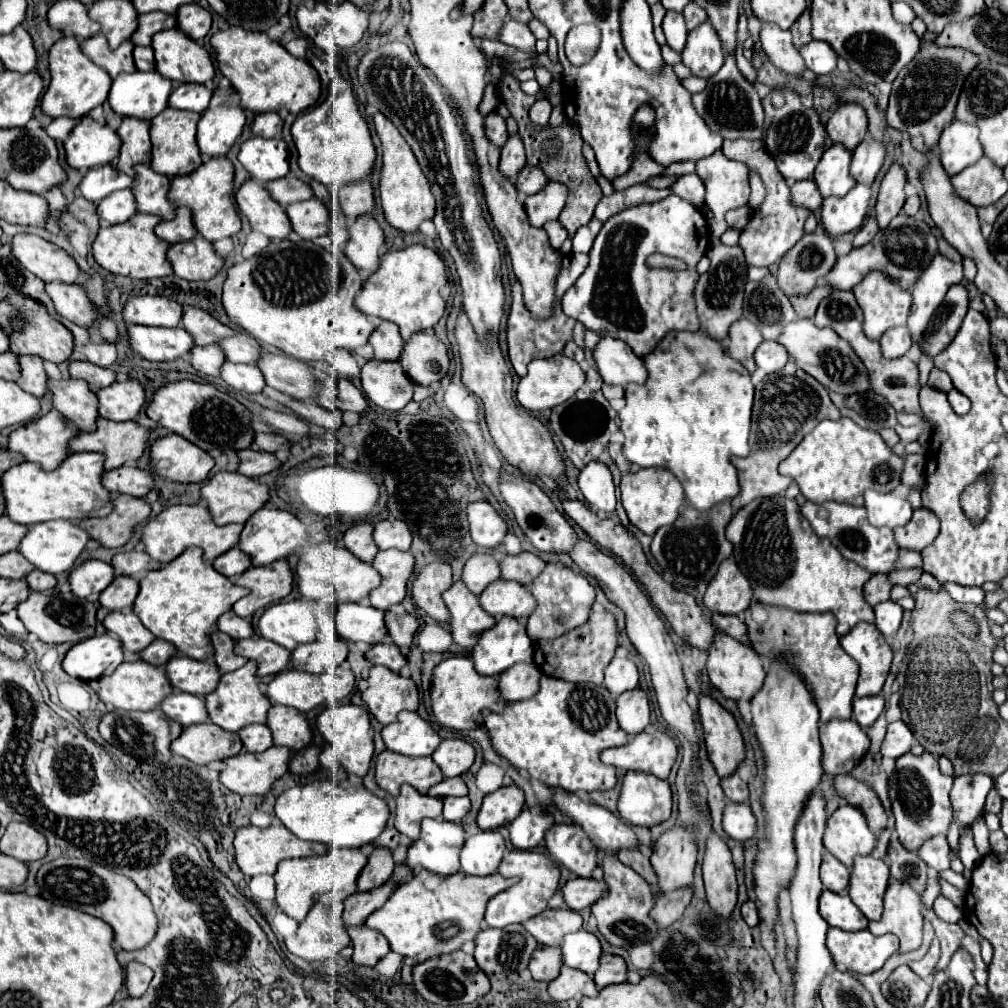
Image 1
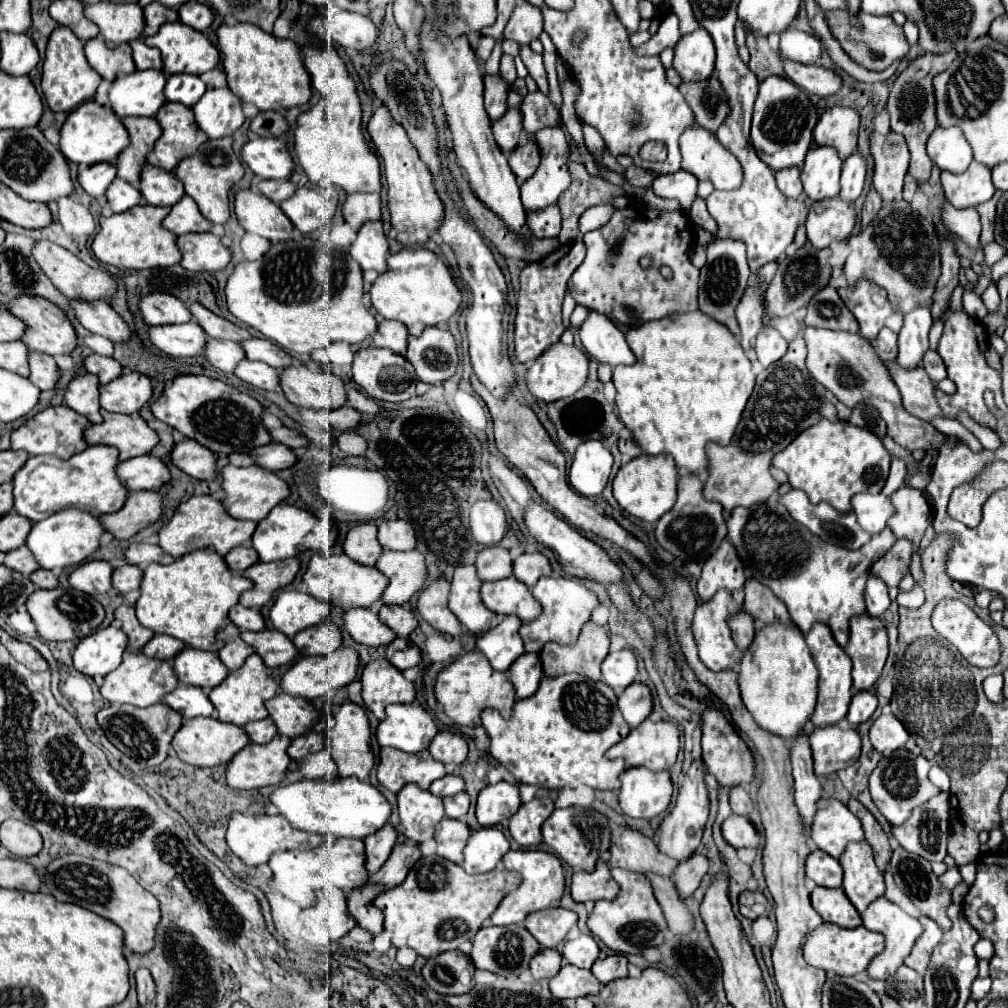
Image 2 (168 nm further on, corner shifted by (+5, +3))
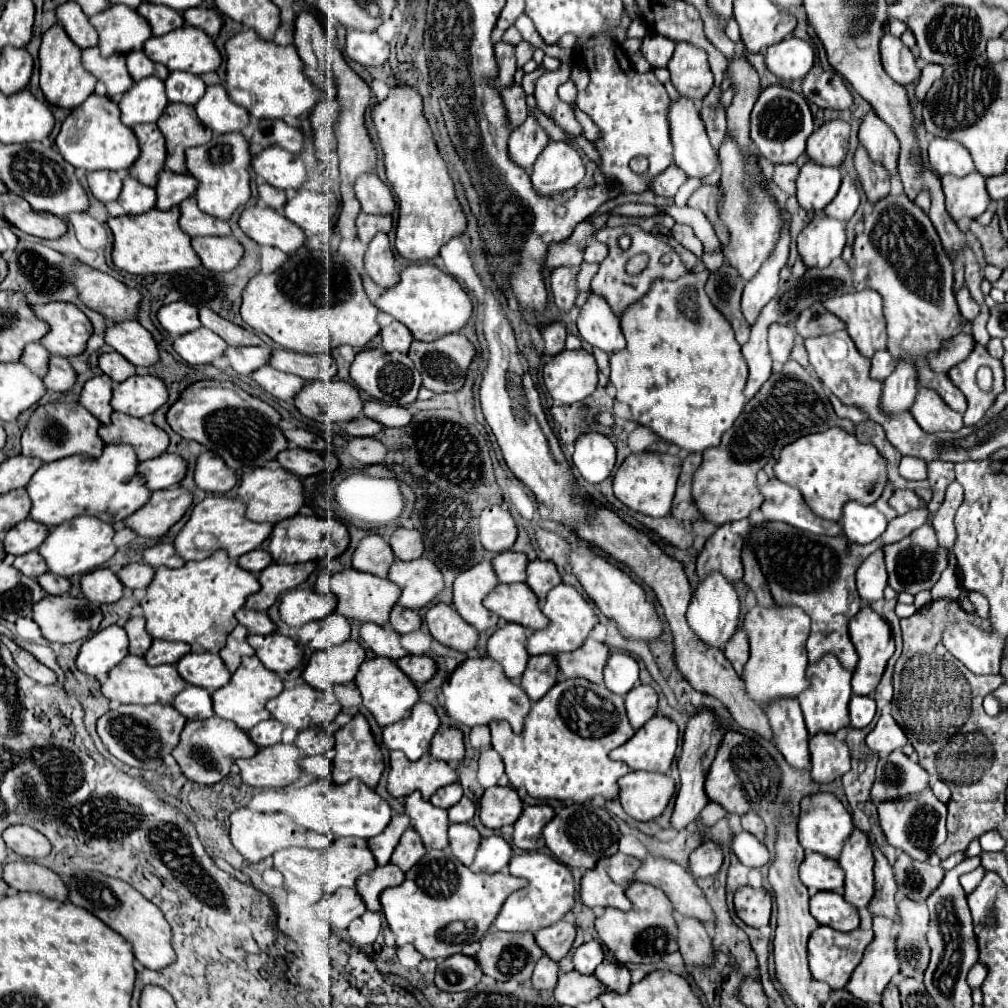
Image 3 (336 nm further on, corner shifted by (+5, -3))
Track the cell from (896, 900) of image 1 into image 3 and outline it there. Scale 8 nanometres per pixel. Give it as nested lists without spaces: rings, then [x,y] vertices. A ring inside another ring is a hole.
[[[875,916],[873,918],[875,940],[867,946],[861,964],[855,968],[849,984],[845,986],[855,998],[861,998],[861,1000],[867,1000],[867,1002],[879,1002],[881,994],[887,988],[887,984],[891,982],[891,978],[895,974],[899,974],[899,958],[897,958],[897,946],[895,946],[897,934],[899,934],[899,926],[901,926],[901,920],[883,918],[883,916]]]

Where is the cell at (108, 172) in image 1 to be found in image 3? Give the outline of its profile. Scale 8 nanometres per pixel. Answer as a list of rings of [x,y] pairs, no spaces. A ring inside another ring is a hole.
[[[99,170],[87,174],[89,182],[89,192],[99,200],[99,202],[111,202],[117,200],[121,192],[121,176],[111,170]]]

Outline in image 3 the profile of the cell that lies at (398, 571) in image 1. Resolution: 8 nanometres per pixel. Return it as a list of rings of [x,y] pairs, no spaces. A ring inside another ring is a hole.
[[[427,558],[411,562],[395,560],[389,570],[389,580],[401,588],[397,604],[413,610],[427,606],[443,590],[443,576]]]

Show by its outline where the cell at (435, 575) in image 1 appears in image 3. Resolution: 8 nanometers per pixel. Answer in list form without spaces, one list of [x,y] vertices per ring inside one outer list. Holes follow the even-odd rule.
[[[433,604],[425,614],[425,622],[429,626],[431,636],[441,644],[459,652],[469,652],[475,648],[477,630],[471,628],[451,604]]]

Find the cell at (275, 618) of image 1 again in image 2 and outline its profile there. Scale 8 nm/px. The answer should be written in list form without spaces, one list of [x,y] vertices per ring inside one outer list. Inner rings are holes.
[[[299,590],[279,592],[269,618],[277,630],[293,638],[303,628],[315,626],[329,616],[329,604]]]

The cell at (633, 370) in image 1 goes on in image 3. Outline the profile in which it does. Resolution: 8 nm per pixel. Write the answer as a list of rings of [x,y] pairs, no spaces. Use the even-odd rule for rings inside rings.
[[[591,294],[579,312],[577,328],[581,340],[607,354],[625,348],[625,338],[619,326],[619,318],[611,312],[601,296]]]

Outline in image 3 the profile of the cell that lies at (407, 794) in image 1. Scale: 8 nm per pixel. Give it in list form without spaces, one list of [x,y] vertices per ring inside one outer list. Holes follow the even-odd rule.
[[[413,792],[405,798],[405,814],[411,818],[415,832],[421,836],[425,848],[445,848],[449,818],[443,808],[433,806],[431,802],[423,800],[419,792]]]

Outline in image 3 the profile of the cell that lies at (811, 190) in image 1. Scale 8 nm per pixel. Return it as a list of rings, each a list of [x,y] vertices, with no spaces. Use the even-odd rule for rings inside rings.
[[[779,164],[779,166],[775,166],[773,182],[787,196],[795,196],[795,180],[797,180],[797,174],[799,174],[799,166],[797,164]]]

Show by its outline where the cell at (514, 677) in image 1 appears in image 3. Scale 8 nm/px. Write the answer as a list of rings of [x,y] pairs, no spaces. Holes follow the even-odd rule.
[[[531,656],[527,662],[527,668],[519,680],[519,686],[525,690],[525,694],[531,698],[531,702],[543,698],[551,686],[557,682],[557,664],[553,656]]]

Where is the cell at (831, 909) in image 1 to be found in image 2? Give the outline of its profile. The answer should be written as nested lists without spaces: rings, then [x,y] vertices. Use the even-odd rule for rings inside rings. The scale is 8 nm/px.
[[[815,886],[811,892],[811,906],[821,914],[825,922],[837,924],[841,928],[861,926],[861,914],[847,900],[841,888]]]

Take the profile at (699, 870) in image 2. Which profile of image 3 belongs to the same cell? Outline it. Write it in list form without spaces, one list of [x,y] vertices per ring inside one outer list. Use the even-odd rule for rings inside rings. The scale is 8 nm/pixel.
[[[713,842],[701,844],[689,856],[689,870],[695,878],[709,878],[717,874],[721,864],[723,864],[723,852]]]

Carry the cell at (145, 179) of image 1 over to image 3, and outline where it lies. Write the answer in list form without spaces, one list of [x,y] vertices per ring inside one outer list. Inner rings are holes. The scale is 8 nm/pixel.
[[[163,170],[157,180],[157,210],[169,210],[171,206],[179,206],[185,198],[193,196],[197,188],[197,180],[191,174],[175,174],[171,170]]]

